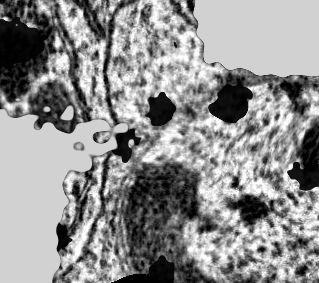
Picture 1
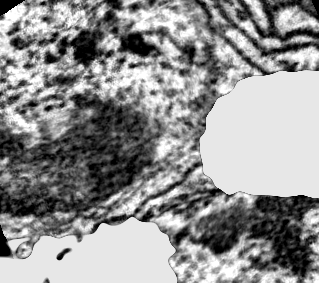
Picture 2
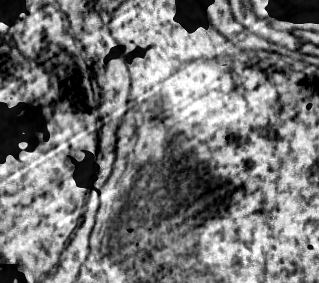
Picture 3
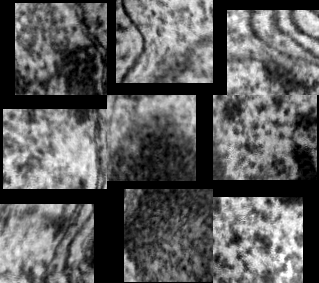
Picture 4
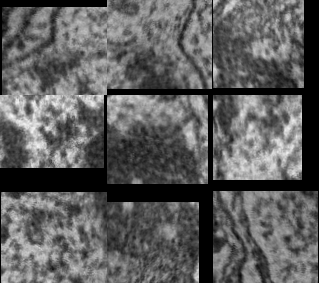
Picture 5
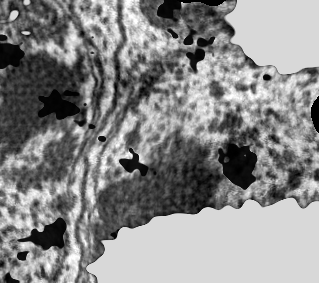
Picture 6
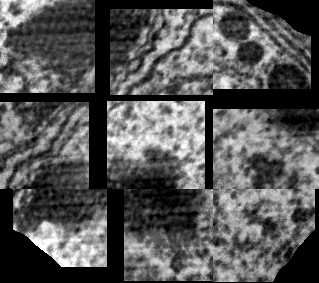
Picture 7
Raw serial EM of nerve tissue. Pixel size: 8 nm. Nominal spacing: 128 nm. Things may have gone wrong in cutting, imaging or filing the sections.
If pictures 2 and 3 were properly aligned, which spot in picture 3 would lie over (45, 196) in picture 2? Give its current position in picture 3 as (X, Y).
(141, 264)

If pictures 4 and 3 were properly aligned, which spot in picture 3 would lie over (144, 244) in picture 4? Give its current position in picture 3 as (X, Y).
(125, 251)

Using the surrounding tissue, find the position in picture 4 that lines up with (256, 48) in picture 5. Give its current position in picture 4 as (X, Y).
(53, 60)

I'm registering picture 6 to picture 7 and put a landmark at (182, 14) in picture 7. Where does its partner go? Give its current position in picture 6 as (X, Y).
(95, 17)

